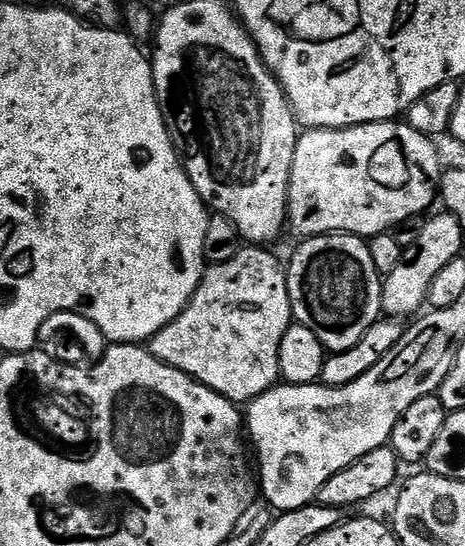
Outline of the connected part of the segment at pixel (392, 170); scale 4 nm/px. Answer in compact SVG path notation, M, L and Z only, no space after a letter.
M398 119L373 121L347 129L306 129L298 138L292 159L290 194L286 204L289 232L294 232L298 239L324 237L331 233L348 233L369 239L406 221L421 218L439 196L444 172L444 164L434 145L437 144L431 138L420 135L420 131Z

